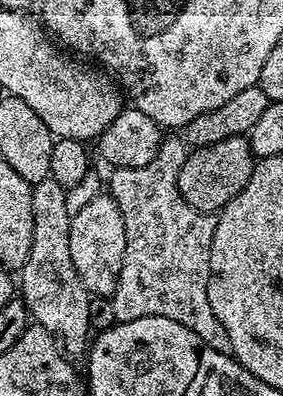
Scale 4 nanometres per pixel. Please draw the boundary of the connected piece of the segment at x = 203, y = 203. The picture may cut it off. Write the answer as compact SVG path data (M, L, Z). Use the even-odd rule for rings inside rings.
M246 137L223 139L221 143L212 143L212 147L190 149L178 176L180 195L184 195L188 204L201 213L217 214L228 202L236 199L240 191L244 191L255 164L256 158Z

